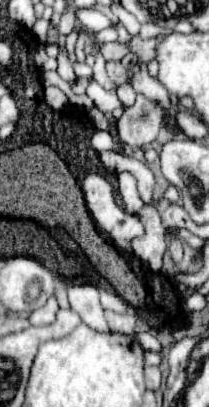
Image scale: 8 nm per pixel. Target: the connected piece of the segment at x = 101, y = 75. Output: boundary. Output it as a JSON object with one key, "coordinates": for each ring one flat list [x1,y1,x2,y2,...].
{"coordinates":[[99,53,94,54,96,56,95,65,93,67,93,77,94,79,107,91,114,92,116,88,111,88,113,86,113,82,110,81,106,69,105,64,106,60]]}

